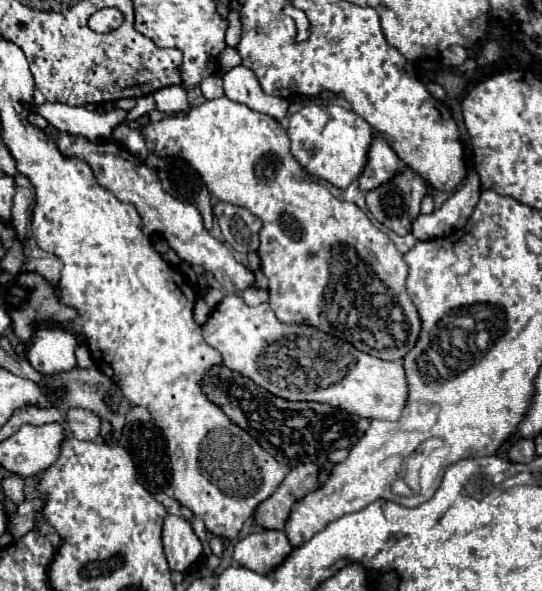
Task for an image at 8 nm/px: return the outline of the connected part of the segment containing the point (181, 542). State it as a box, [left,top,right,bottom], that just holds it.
[162,515,202,571]

